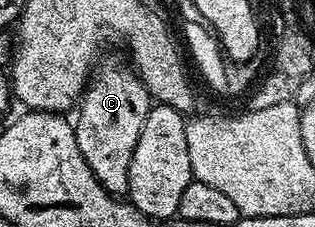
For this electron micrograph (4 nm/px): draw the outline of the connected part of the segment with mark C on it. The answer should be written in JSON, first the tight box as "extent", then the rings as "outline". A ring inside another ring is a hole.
{"extent":[73,62,152,197],"outline":[[[99,62],[76,104],[78,119],[73,120],[76,145],[80,145],[84,161],[88,161],[88,169],[92,169],[102,188],[115,197],[125,196],[130,190],[128,169],[132,153],[136,141],[140,141],[140,129],[144,129],[144,121],[152,106],[150,91],[137,74],[126,67]]]}

